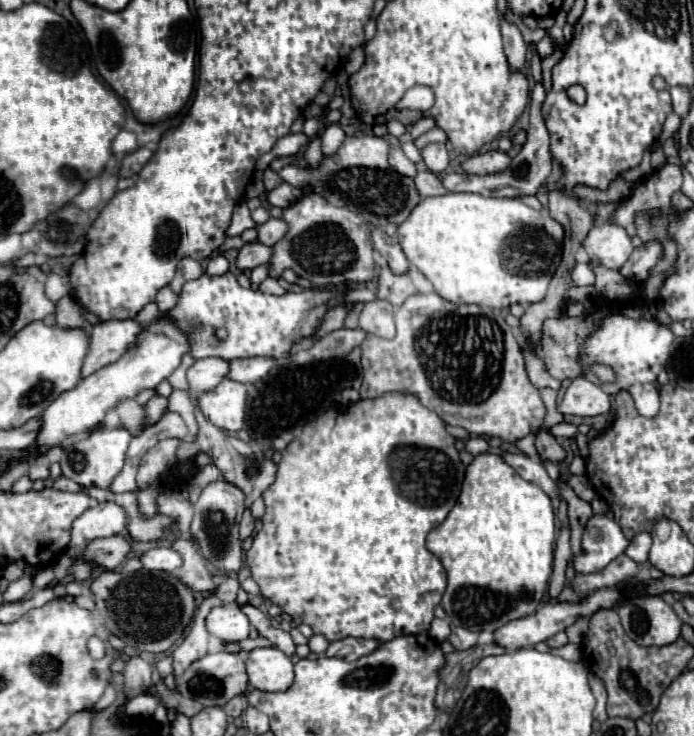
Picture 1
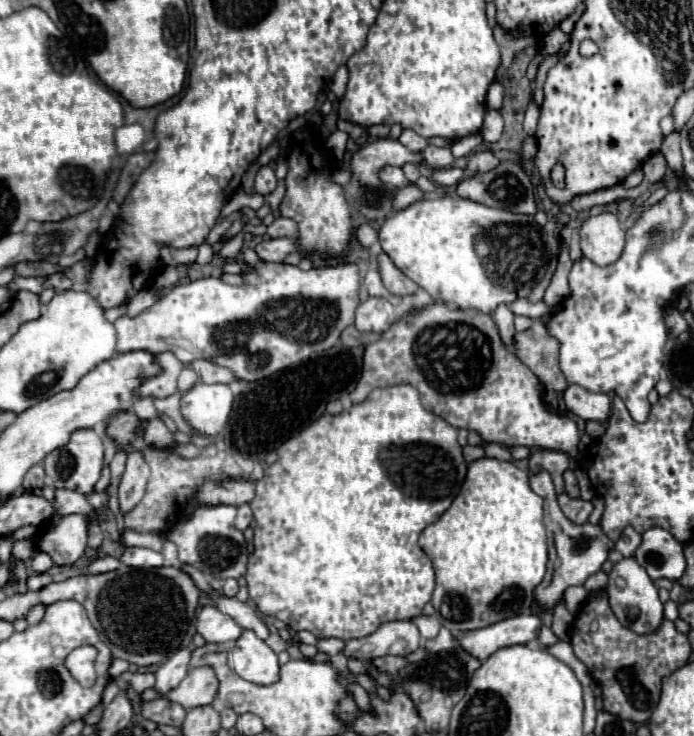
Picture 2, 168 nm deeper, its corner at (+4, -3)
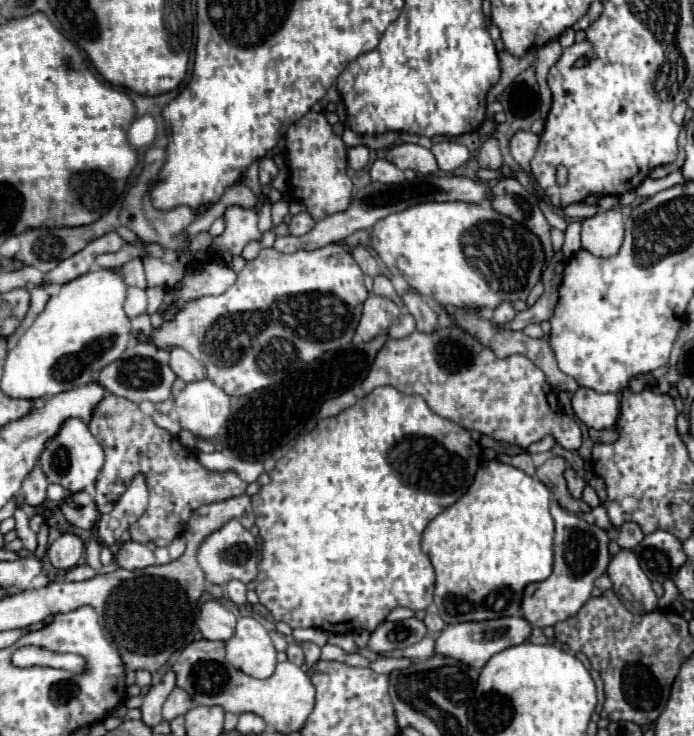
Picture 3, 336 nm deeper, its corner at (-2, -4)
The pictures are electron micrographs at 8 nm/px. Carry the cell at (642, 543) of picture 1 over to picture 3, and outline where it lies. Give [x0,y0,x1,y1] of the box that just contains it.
[618,523,644,549]

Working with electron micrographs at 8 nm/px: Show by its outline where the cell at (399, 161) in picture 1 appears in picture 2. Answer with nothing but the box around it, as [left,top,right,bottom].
[378,166,408,188]

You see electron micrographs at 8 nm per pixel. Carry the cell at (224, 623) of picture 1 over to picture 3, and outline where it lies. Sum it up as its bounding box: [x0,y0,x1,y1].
[198,601,236,641]

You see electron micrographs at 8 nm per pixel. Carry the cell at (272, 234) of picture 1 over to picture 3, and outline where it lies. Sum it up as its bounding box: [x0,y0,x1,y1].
[288,213,314,235]

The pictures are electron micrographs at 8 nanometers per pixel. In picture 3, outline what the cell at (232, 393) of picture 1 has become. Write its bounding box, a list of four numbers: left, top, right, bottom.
[174,379,230,439]

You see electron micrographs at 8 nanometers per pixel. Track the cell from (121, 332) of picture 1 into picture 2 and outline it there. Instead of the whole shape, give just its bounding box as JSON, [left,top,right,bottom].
[114,262,360,382]

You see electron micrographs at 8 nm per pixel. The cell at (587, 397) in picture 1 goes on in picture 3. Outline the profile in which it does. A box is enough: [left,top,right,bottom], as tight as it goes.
[572,387,620,429]

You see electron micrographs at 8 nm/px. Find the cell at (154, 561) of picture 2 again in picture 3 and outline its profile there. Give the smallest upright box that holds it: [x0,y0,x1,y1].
[116,541,156,569]

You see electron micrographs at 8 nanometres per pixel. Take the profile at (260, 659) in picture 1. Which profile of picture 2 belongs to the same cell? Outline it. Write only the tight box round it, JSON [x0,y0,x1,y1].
[228,630,278,684]

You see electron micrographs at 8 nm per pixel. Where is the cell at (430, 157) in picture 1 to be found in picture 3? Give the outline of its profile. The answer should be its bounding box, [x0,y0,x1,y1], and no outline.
[432,141,470,171]

